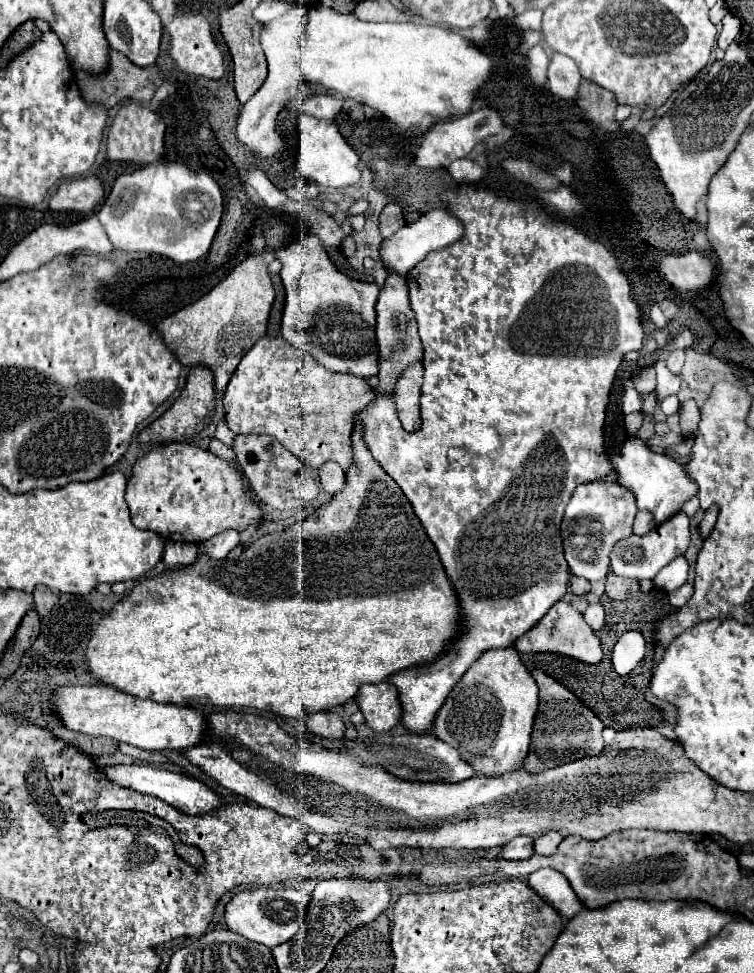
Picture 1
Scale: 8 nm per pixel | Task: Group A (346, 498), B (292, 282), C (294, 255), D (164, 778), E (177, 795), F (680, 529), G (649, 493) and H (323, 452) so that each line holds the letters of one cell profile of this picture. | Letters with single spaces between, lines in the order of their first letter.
A
B C
D E
F
G
H

